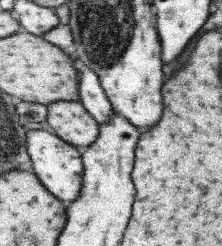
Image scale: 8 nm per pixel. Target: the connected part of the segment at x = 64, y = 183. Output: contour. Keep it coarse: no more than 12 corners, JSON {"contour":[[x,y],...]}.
{"contour":[[46,128],[25,144],[44,188],[73,201],[82,187],[76,147]]}

